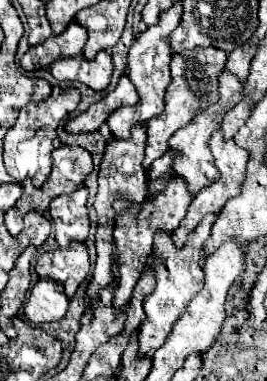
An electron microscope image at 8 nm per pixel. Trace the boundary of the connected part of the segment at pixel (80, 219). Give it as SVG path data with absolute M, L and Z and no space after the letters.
M79 189L73 195L59 195L51 201L49 213L55 223L55 239L59 247L67 247L71 239L85 241L89 235L89 211L87 189Z

